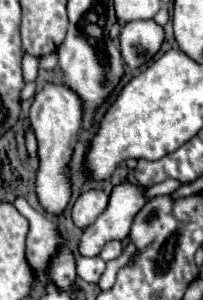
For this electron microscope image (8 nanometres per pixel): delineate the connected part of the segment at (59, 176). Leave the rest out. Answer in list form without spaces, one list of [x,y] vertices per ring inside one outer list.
[[[46,84],[42,92],[34,96],[34,102],[30,108],[30,122],[38,138],[38,156],[40,156],[40,166],[36,172],[36,196],[40,206],[48,214],[52,214],[54,218],[60,218],[72,196],[68,166],[70,166],[72,150],[78,140],[78,132],[82,124],[82,102],[70,88],[62,84]]]

